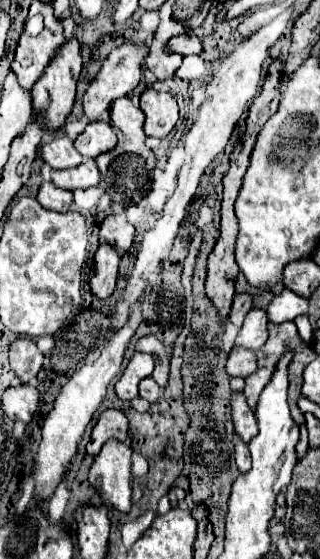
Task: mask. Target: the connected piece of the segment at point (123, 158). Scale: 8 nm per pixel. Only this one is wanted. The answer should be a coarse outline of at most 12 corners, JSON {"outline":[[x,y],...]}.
{"outline":[[111,104],[117,148],[95,160],[113,206],[147,196],[157,158],[145,148],[143,112]]}

